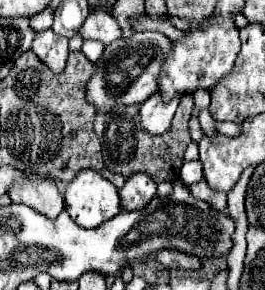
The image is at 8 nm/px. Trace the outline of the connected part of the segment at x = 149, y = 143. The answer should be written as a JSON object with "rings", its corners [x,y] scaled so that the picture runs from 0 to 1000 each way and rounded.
{"rings":[[[691,328],[679,338],[645,431],[615,466],[570,466],[540,452],[540,438],[525,431],[525,362],[532,355],[472,369],[449,362],[426,369],[419,383],[358,383],[351,445],[381,486],[396,569],[411,576],[411,590],[457,597],[464,610],[494,610],[509,597],[555,597],[585,631],[675,617],[675,590],[691,569],[691,521],[721,486],[706,424],[721,403],[721,376],[732,369],[725,328]]]}

